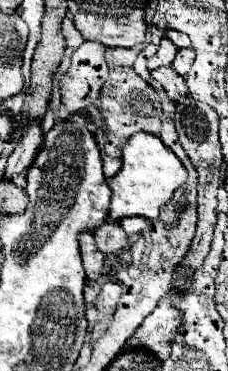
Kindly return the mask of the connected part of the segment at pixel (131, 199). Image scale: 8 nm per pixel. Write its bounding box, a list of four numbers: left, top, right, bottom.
[107,133,187,221]

